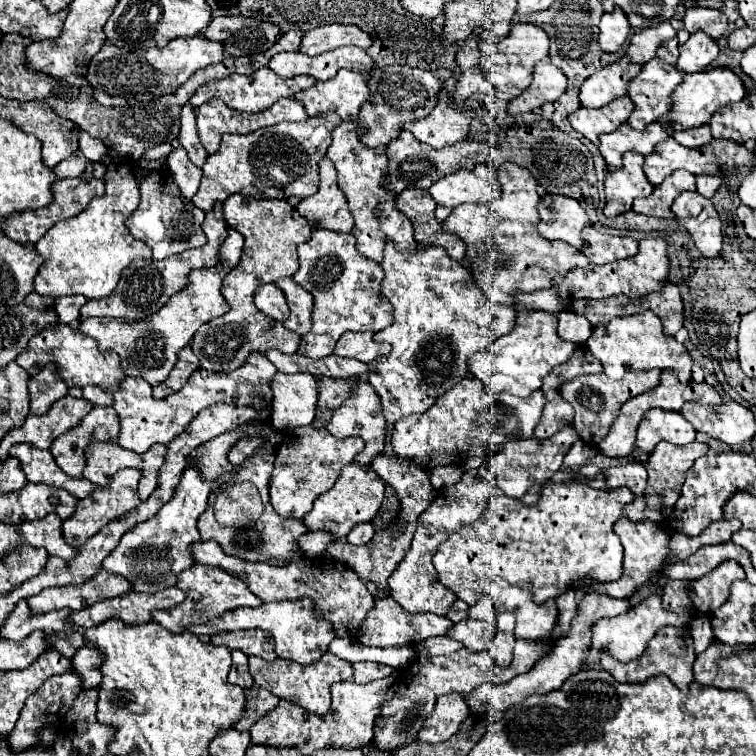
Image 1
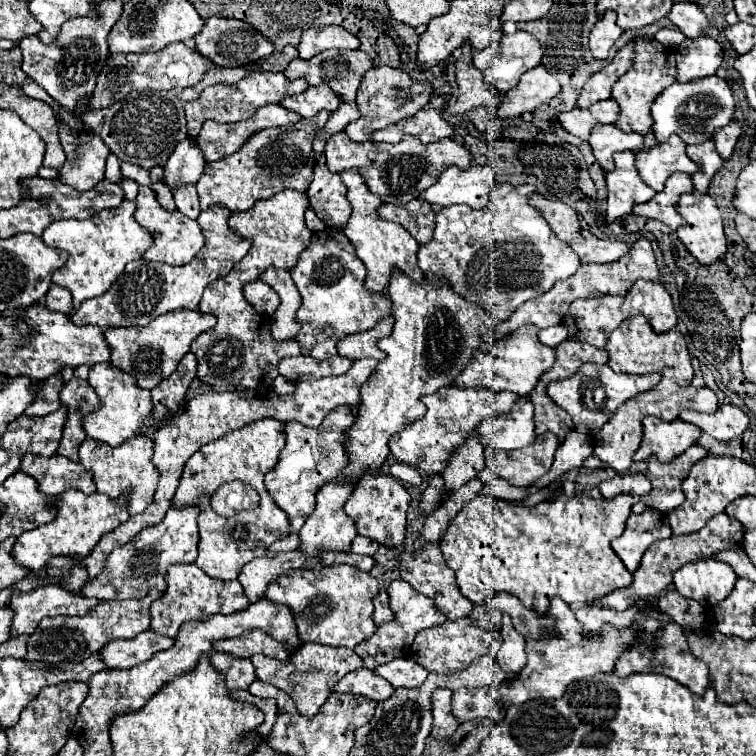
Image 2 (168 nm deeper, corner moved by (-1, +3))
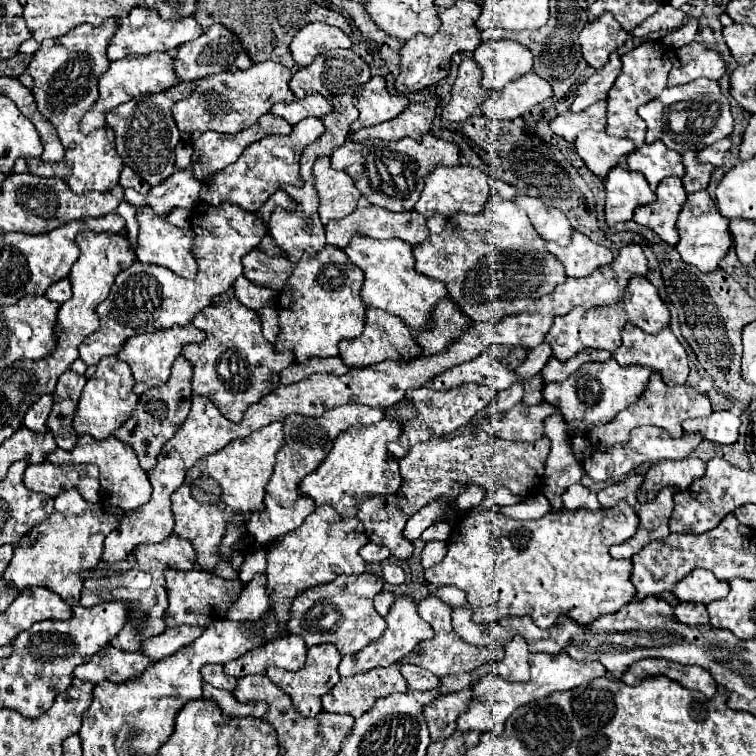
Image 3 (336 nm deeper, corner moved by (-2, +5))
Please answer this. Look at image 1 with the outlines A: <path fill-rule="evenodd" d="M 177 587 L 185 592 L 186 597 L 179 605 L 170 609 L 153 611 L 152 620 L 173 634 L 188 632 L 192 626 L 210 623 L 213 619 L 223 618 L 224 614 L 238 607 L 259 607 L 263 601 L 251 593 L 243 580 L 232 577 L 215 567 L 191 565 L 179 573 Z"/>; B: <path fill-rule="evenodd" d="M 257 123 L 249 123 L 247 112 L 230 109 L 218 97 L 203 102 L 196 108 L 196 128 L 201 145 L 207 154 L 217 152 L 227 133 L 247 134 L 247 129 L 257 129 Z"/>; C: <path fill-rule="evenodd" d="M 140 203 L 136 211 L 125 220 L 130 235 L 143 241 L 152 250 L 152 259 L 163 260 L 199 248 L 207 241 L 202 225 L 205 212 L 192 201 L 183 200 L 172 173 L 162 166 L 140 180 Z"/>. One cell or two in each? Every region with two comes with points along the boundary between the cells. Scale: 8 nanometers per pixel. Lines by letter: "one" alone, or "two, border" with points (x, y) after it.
A: one
B: one
C: one

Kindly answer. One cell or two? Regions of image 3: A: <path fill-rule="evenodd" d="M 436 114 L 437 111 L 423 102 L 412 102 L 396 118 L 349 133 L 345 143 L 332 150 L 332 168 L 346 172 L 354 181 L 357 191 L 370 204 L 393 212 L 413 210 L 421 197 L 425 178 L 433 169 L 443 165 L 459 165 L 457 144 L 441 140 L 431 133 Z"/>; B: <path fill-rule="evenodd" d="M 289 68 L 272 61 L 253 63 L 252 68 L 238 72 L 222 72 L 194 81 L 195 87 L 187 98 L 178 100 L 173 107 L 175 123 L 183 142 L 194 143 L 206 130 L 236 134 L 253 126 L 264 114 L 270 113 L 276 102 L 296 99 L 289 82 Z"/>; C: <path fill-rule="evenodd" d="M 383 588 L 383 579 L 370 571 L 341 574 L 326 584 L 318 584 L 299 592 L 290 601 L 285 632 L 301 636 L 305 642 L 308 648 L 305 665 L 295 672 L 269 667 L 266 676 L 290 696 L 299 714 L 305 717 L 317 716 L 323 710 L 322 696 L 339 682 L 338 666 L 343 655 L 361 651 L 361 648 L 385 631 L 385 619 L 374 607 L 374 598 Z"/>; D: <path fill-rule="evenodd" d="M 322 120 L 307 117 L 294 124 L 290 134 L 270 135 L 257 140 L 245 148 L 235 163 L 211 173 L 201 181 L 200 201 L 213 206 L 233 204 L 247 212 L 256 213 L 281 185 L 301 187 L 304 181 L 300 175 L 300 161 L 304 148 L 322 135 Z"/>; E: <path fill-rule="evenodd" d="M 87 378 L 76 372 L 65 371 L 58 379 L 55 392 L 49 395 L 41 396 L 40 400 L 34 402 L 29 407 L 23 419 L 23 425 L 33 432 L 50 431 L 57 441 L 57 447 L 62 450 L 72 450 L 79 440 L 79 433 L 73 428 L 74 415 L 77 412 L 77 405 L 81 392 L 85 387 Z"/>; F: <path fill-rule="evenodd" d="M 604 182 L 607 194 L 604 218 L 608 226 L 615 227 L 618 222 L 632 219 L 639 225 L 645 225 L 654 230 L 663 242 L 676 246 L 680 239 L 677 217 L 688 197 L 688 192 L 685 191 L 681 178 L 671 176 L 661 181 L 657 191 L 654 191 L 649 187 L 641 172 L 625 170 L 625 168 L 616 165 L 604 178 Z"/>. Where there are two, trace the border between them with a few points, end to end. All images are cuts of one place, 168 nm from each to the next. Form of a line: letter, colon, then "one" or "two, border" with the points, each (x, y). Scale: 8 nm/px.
A: two, border (430, 133), (427, 132), (420, 139), (409, 136), (396, 140), (348, 139)
B: one
C: two, border (308, 648), (317, 643), (327, 642), (331, 643), (342, 655)
D: one
E: two, border (53, 394), (53, 402), (45, 422), (48, 430)
F: two, border (655, 191), (653, 201), (639, 205), (633, 211), (632, 218)

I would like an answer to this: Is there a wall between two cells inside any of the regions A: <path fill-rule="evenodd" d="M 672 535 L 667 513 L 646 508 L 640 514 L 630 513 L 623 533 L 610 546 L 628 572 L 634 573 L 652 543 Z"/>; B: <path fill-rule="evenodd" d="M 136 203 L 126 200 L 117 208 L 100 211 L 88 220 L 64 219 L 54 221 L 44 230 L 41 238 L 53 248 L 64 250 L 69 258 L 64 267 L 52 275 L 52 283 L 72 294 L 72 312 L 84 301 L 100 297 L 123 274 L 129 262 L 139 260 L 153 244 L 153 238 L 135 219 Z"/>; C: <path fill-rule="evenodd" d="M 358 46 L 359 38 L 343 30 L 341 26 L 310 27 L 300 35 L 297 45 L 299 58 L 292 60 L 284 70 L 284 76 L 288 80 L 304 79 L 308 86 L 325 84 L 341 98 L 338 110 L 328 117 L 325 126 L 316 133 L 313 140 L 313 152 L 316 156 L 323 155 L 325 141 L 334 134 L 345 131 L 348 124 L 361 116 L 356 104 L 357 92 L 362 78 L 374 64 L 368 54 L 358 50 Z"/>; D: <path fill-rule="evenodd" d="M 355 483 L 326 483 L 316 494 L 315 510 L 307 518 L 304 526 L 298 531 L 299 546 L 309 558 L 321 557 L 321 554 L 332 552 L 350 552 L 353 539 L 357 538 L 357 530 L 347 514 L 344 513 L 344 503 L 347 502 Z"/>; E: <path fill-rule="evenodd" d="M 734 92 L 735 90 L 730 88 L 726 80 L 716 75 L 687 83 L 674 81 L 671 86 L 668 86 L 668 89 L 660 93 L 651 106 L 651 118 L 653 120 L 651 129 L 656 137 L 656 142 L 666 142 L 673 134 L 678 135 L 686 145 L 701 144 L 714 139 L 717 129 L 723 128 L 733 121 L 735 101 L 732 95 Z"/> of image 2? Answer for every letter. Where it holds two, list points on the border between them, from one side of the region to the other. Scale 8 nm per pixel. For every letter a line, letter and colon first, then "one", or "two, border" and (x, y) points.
A: one
B: one
C: two, border (357, 49), (328, 48), (307, 59), (299, 57)
D: one
E: one

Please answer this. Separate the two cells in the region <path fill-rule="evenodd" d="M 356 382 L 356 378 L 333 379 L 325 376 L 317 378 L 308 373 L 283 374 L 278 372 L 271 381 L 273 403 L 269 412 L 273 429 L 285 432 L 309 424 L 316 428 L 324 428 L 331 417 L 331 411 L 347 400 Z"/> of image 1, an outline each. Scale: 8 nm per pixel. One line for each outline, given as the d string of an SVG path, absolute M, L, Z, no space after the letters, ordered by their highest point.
M278 372L271 381L271 390L273 403L269 412L274 430L285 432L313 423L319 390L317 376Z
M323 376L318 378L318 382L317 412L312 425L324 428L331 417L331 411L347 400L357 379L333 379Z

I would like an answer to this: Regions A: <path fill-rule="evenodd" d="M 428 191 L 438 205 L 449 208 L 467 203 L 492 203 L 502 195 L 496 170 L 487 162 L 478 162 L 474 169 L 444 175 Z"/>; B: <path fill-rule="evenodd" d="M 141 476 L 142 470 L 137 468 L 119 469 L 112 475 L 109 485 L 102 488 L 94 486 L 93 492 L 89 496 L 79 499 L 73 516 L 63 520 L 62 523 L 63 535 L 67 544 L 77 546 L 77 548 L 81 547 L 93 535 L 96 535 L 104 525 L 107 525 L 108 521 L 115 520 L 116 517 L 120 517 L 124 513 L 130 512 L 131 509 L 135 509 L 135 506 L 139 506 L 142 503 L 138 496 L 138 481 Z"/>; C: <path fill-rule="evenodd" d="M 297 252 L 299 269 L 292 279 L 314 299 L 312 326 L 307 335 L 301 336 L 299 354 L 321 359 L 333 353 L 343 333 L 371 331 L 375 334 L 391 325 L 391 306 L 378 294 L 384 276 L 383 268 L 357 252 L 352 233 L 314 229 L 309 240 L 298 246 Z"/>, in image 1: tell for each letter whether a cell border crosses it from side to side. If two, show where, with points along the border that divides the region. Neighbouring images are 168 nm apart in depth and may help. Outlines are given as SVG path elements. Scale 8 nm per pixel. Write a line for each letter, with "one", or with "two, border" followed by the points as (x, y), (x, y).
A: one
B: one
C: one

